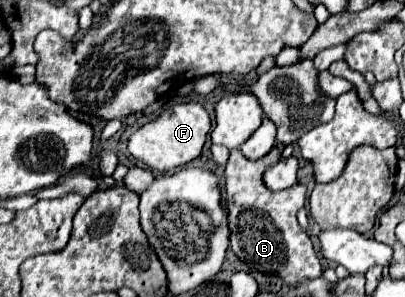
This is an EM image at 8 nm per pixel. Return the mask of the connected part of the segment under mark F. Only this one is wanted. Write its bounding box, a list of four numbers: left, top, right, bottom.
[128,101,212,173]

